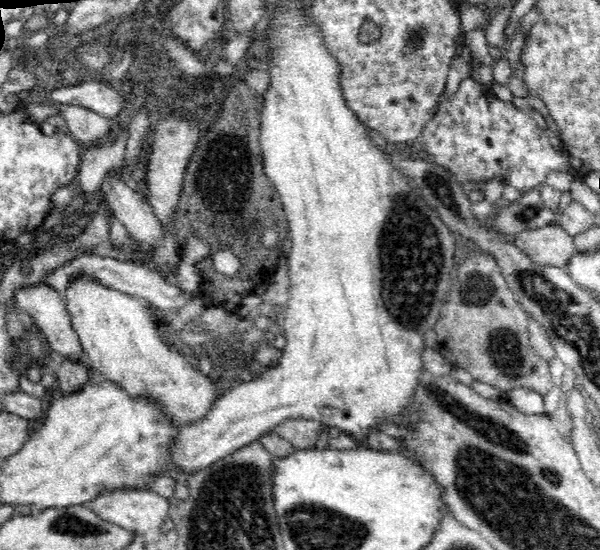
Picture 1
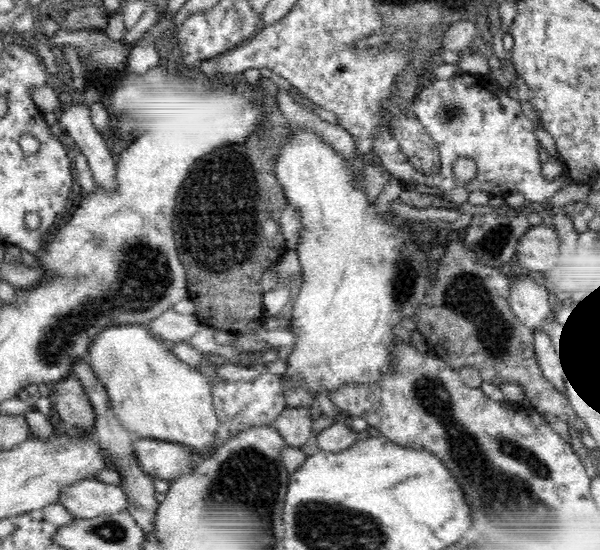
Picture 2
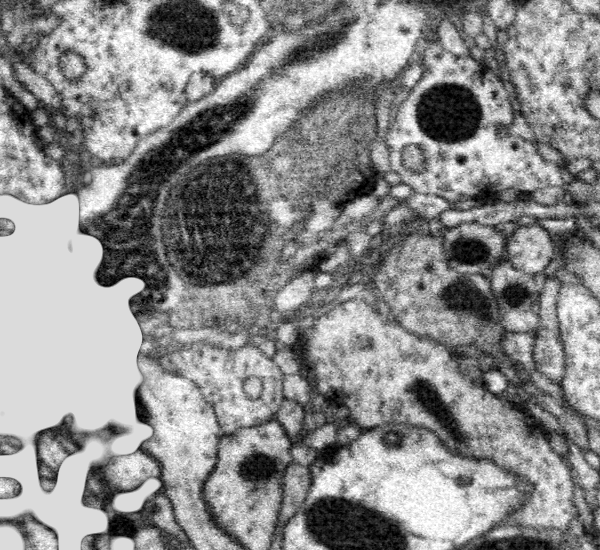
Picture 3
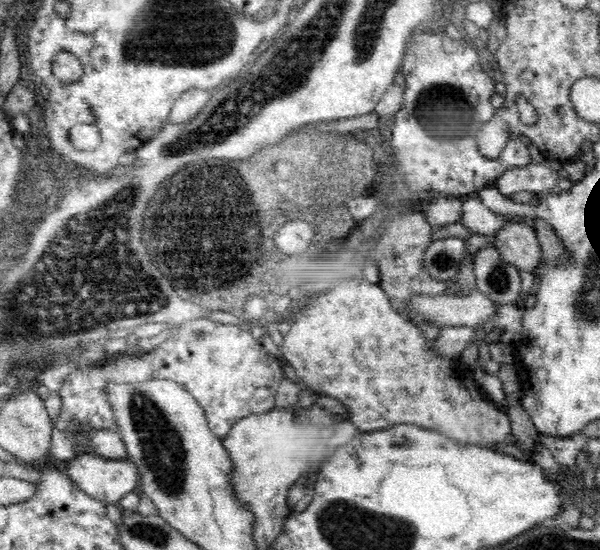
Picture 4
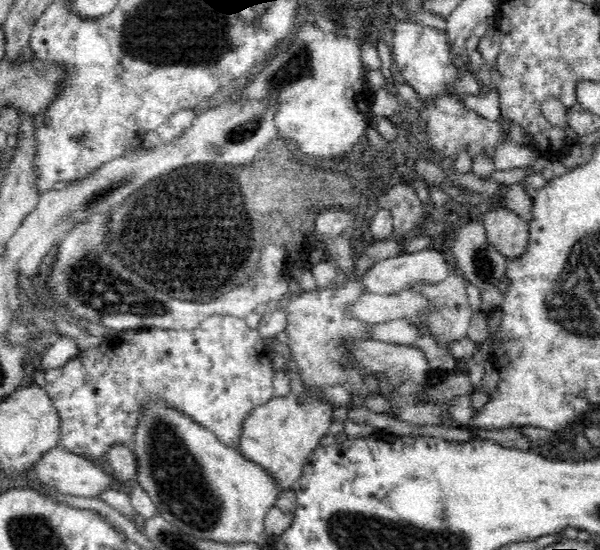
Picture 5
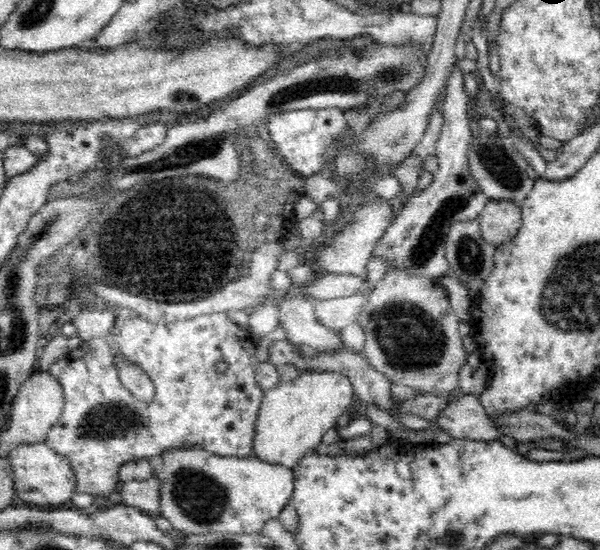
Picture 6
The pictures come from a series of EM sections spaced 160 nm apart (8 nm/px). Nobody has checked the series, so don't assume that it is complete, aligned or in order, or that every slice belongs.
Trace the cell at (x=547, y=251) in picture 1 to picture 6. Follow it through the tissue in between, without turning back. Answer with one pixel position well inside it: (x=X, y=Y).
(x=500, y=221)

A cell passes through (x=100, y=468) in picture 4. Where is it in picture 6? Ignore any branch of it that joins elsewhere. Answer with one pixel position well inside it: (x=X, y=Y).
(x=42, y=476)

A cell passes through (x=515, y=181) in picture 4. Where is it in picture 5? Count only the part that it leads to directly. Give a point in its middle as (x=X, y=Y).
(x=510, y=156)

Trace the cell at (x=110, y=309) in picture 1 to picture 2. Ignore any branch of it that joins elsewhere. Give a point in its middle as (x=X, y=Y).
(x=157, y=397)

